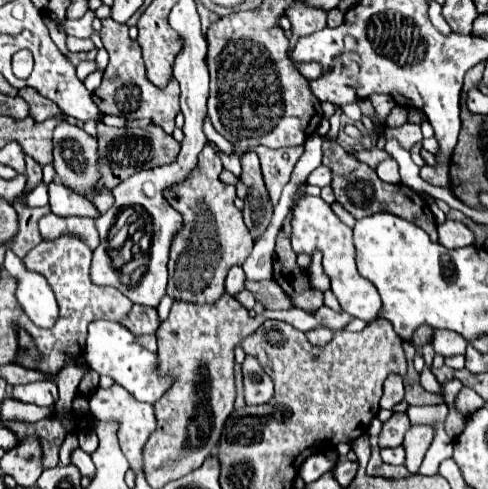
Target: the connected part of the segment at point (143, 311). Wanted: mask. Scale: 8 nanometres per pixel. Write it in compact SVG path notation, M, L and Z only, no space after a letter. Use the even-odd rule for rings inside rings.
M134 305L128 313L128 317L120 323L124 327L128 327L130 333L144 333L144 335L156 333L156 329L160 325L156 309L148 309L148 307L140 307L140 305Z

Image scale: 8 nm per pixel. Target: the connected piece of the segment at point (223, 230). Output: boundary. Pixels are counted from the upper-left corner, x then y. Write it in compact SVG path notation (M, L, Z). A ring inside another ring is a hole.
M206 145L200 151L198 167L180 183L172 185L164 197L168 197L168 203L184 217L184 225L180 227L180 233L172 239L170 249L170 261L168 261L168 289L166 295L170 295L176 301L190 301L190 303L214 303L224 293L224 279L232 265L242 265L244 259L248 259L252 251L252 237L242 221L242 211L234 207L236 199L236 187L220 183L218 175L222 171L222 161L212 145Z

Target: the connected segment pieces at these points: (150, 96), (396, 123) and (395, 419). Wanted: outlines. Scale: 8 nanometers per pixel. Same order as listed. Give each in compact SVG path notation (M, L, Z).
M110 17L102 19L100 37L102 37L104 49L110 55L110 63L102 75L102 83L92 93L92 99L98 105L100 113L102 115L120 115L120 117L126 117L128 121L132 121L132 119L150 121L154 125L160 125L168 135L172 135L174 119L180 111L180 105L178 105L180 87L176 85L176 81L172 79L166 89L158 89L156 85L152 85L148 81L140 45L128 37L128 25L116 23Z
M396 105L390 115L386 117L386 127L400 127L402 123L406 123L406 109L402 109L400 105Z
M394 413L382 427L382 433L378 437L378 445L384 449L384 447L398 447L402 445L402 439L404 439L404 433L408 431L410 427L410 421L406 417L406 413Z

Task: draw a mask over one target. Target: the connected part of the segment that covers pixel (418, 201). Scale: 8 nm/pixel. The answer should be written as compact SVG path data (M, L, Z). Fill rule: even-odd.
M324 139L322 145L322 163L332 171L332 191L336 195L336 201L354 217L354 219L362 219L368 215L376 215L380 211L386 213L394 213L396 217L402 217L406 221L414 221L418 227L422 227L432 241L438 241L438 233L436 233L436 221L432 211L428 209L428 203L410 187L406 185L390 185L378 179L376 171L370 169L368 165L360 163L356 157L350 157L336 141Z

